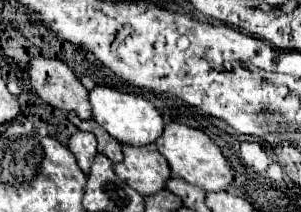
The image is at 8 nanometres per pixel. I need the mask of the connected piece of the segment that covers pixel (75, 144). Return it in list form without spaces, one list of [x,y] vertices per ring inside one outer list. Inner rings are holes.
[[[75,132],[71,138],[69,138],[69,150],[75,154],[77,158],[77,164],[79,168],[87,174],[91,164],[93,164],[93,158],[97,154],[97,140],[91,132]]]

